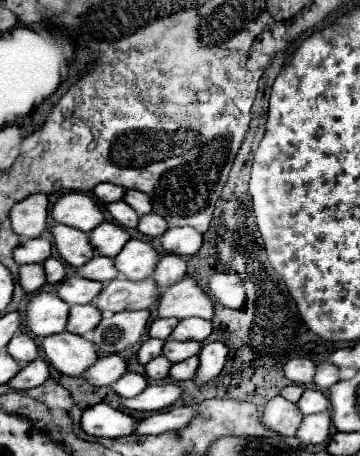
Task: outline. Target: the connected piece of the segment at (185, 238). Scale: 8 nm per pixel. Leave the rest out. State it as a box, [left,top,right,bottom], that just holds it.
[161,227,203,255]

